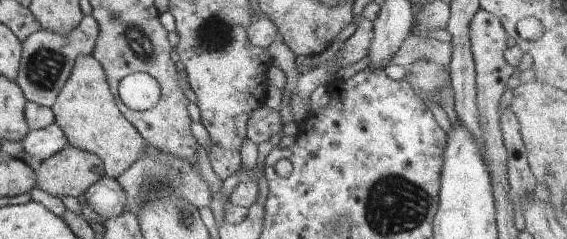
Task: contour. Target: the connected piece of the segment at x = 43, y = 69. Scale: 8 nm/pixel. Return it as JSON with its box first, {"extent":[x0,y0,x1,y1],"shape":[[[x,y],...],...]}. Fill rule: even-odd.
{"extent":[16,16,99,107],"shape":[[[84,16],[78,28],[69,37],[61,37],[50,31],[40,29],[22,43],[22,60],[16,84],[21,88],[26,101],[32,101],[43,107],[53,107],[63,86],[70,78],[79,52],[90,51],[99,37],[99,26],[93,16]]]}

